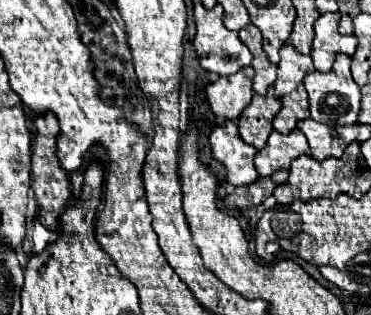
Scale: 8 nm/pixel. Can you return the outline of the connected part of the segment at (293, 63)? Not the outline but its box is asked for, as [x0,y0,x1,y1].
[275,47,313,97]

